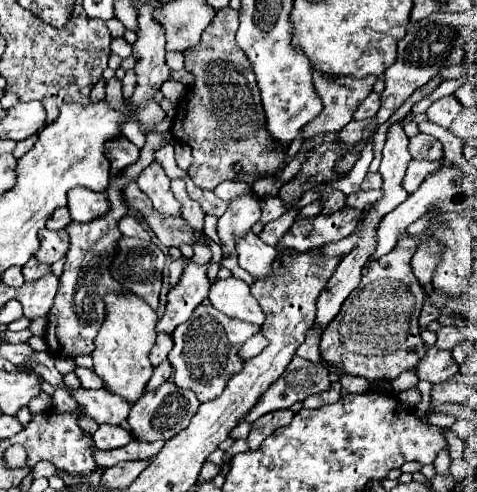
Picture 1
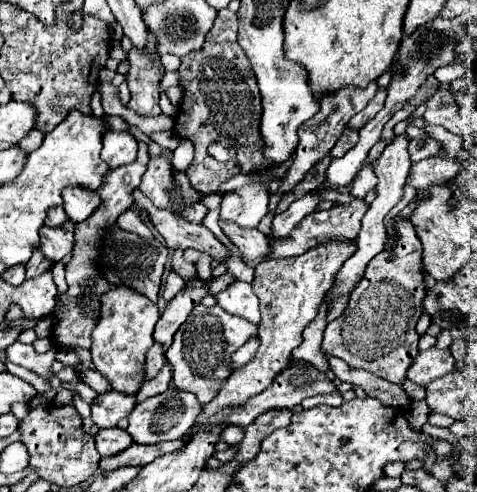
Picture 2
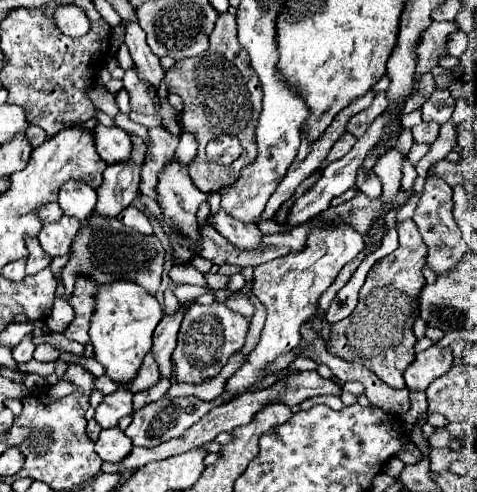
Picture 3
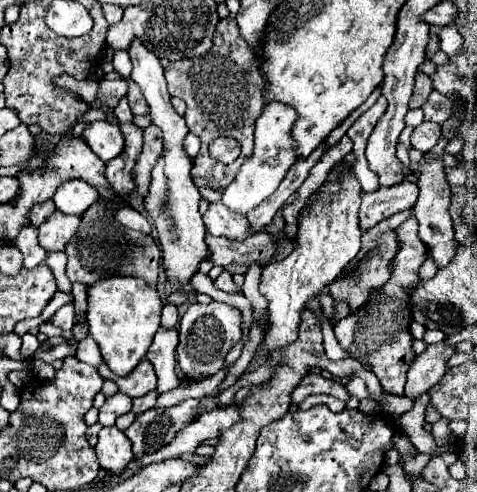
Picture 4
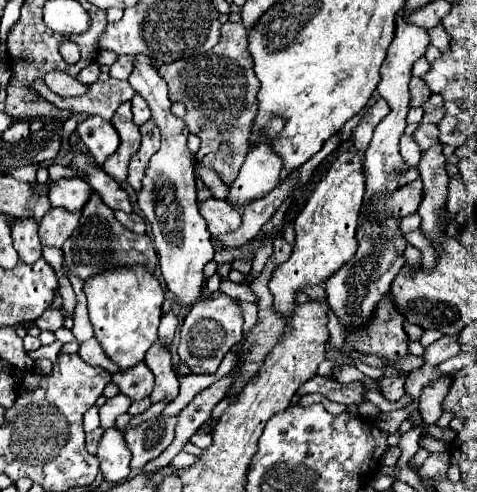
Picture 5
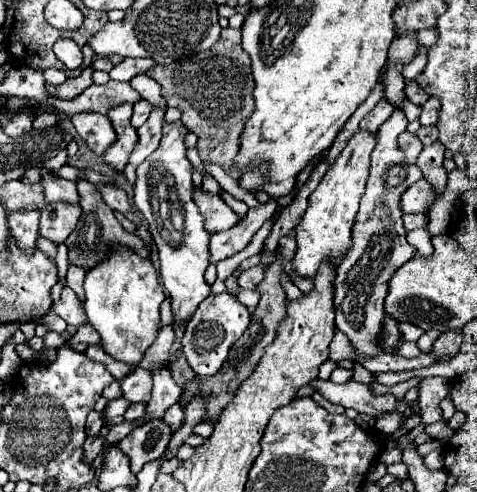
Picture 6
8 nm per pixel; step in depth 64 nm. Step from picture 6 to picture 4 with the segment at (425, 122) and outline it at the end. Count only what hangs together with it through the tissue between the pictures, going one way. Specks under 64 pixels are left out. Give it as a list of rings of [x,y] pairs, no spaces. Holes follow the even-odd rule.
[[[432,92],[430,98],[426,100],[426,104],[422,106],[424,110],[424,120],[428,122],[436,122],[442,124],[444,120],[448,120],[448,116],[452,114],[452,100],[444,98],[440,92]]]

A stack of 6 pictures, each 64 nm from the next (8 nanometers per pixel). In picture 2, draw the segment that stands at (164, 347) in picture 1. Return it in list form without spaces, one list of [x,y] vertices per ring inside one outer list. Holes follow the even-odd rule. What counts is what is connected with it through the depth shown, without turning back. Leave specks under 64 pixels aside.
[[[154,344],[150,350],[148,350],[148,354],[146,354],[146,368],[144,368],[144,380],[152,380],[158,372],[160,372],[160,368],[164,366],[164,352],[162,352],[162,348],[160,348],[160,344]]]

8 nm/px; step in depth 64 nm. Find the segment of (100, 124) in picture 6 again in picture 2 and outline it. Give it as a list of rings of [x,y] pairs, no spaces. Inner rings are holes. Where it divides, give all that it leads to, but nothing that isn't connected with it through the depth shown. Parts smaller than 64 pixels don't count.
[[[106,130],[102,134],[102,158],[110,168],[128,164],[136,158],[136,138],[128,132]]]

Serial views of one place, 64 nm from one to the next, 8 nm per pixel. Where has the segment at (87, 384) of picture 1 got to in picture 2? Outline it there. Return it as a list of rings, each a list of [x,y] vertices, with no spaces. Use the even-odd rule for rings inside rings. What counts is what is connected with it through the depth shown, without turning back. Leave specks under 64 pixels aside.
[[[82,370],[84,372],[84,382],[90,386],[90,388],[94,388],[96,392],[108,392],[108,390],[112,390],[112,386],[110,386],[110,382],[100,374],[100,372],[94,372],[94,370]]]

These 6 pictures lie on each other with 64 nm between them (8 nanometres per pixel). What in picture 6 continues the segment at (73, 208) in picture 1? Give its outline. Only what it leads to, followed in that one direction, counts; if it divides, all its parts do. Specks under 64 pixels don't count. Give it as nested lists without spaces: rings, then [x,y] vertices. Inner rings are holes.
[[[42,168],[42,170],[40,170],[40,184],[42,184],[42,188],[44,188],[44,202],[46,202],[46,204],[60,202],[60,200],[70,202],[70,204],[76,204],[76,202],[78,202],[76,182],[58,178],[58,176],[54,176],[48,168]]]

